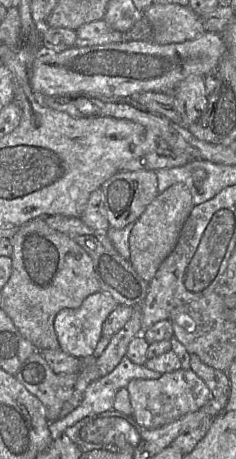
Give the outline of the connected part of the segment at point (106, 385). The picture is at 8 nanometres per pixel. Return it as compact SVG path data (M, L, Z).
M126 355L108 374L91 382L82 402L65 417L50 421L48 429L52 439L59 438L64 431L86 416L113 409L116 393L126 388L133 379L158 379L162 373L145 365L133 363Z

